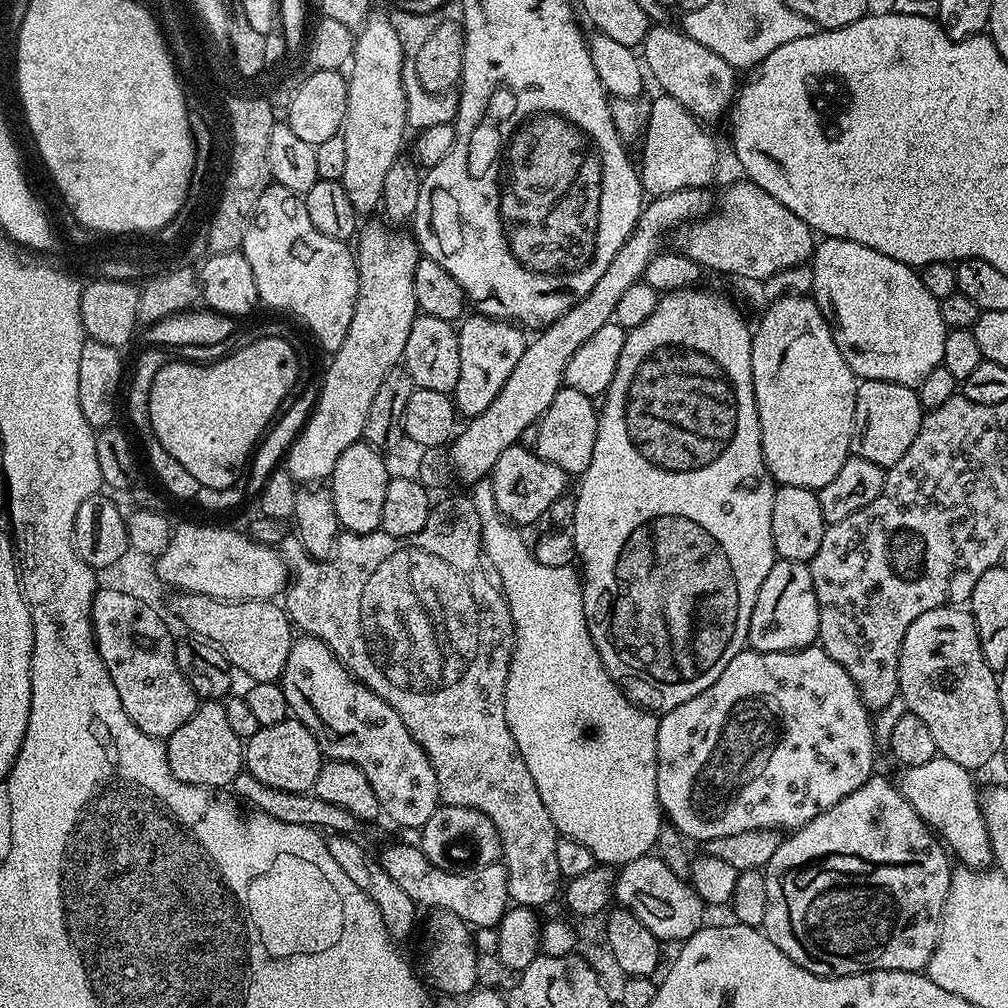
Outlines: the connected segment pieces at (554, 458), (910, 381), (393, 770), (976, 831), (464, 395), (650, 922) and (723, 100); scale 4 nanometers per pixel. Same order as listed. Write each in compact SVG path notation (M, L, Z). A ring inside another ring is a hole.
M564 386L558 394L554 394L554 402L550 402L540 419L524 431L522 440L531 452L538 454L538 458L554 462L554 466L563 472L583 474L586 466L590 466L590 458L594 458L594 438L597 434L598 408L593 397L582 394L582 390Z
M833 236L821 239L815 245L810 263L814 270L811 295L820 307L820 313L828 319L842 358L846 358L857 378L918 386L930 374L930 370L943 365L942 350L946 350L950 330L946 322L942 322L940 301L930 294L930 290L926 290L926 286L922 286L919 271L911 264L886 258L886 254L878 254L878 250L862 242Z
M297 635L290 646L290 658L286 658L282 687L289 713L304 724L310 734L314 734L320 743L321 753L329 760L356 764L358 770L366 774L370 786L374 786L374 794L378 794L380 811L385 817L389 816L394 823L404 828L419 830L426 818L430 818L430 814L434 814L434 810L440 807L442 801L438 778L422 746L414 742L410 730L406 730L396 711L381 696L374 694L374 690L367 688L348 672L342 661L332 653L330 646L313 636Z
M939 754L930 762L904 768L901 773L898 791L904 795L906 802L910 802L913 813L936 833L950 852L952 847L953 854L960 859L963 867L987 869L993 863L992 847L986 822L980 813L980 793L978 784L972 781L973 773Z
M468 314L459 321L458 338L458 382L454 393L456 411L461 417L471 418L482 414L494 398L506 386L506 378L514 371L514 366L526 354L530 340L525 329L511 320L490 320L479 314Z
M656 854L634 858L617 871L614 900L619 907L632 912L634 918L638 918L638 922L642 922L642 926L661 942L689 940L705 923L704 901L689 881L678 878L678 874L674 874L674 870L670 870L670 866L666 866Z
M660 22L649 27L642 45L642 60L647 75L649 72L660 83L658 88L661 93L677 99L698 121L716 120L723 112L725 115L731 109L738 91L737 69L714 51L702 46L701 42L688 37L679 27L668 26Z

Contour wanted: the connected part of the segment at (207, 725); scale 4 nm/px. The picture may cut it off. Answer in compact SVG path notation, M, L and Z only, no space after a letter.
M206 700L197 703L194 714L166 737L168 765L182 782L199 788L213 790L227 789L234 778L244 768L244 744L234 734L230 721L226 719L226 710L219 700Z

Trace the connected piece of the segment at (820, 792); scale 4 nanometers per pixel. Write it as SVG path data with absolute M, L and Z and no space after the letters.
M819 646L799 648L793 652L753 652L745 650L734 654L726 670L702 694L674 706L674 710L659 717L658 750L656 751L656 769L658 770L658 802L660 811L667 823L674 825L689 841L703 842L710 838L726 838L726 834L742 834L748 830L774 828L777 830L795 830L810 822L818 814L830 810L846 794L854 794L858 786L865 784L874 774L876 764L876 736L872 733L870 709L864 705L860 692L854 686L850 674L826 654Z

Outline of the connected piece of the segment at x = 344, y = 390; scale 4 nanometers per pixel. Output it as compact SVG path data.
M368 224L359 229L354 255L360 297L354 306L354 318L350 318L350 330L346 330L342 346L331 353L324 381L318 384L319 396L312 415L288 448L288 473L304 486L327 481L334 466L338 466L338 458L342 458L342 450L363 437L370 402L374 402L382 378L403 361L406 338L410 338L410 326L418 315L414 270L422 253L407 231L393 230L384 224Z

